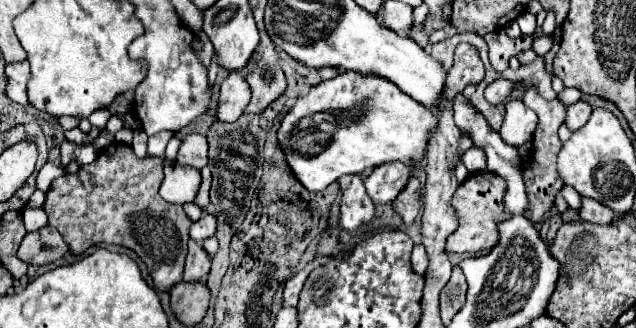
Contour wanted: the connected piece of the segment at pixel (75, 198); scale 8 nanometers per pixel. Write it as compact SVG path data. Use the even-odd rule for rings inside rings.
M112 142L110 146L102 148L98 152L98 158L92 164L82 166L76 174L64 174L56 178L46 192L44 200L44 212L48 214L48 224L54 226L64 240L70 244L70 250L74 254L86 252L90 246L106 242L106 244L120 244L126 248L132 248L144 264L150 268L152 278L156 288L160 290L170 290L176 282L182 280L182 270L184 270L184 260L186 260L186 242L188 242L188 228L192 220L186 216L184 208L178 204L170 204L160 198L158 188L162 184L162 166L164 160L158 156L154 158L138 158L132 150L132 146L122 144L122 142Z

